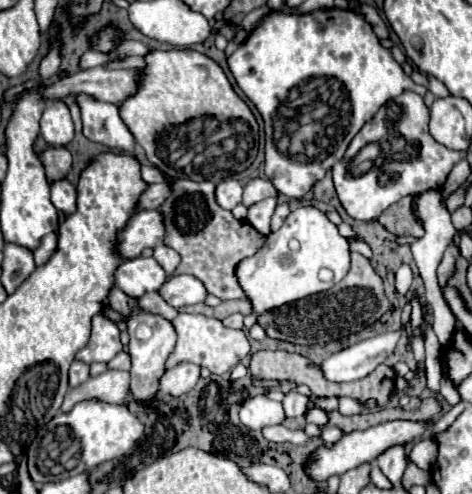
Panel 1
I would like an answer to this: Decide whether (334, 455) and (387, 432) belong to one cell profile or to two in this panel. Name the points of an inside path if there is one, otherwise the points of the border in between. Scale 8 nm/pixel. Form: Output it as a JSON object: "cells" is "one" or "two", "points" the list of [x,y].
{"cells":"one","points":[[360,449]]}

